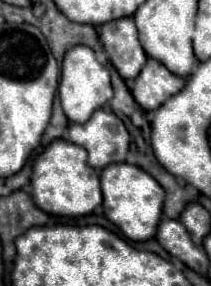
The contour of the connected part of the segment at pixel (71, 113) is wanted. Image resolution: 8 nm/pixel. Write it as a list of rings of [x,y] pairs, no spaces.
[[[73,46],[65,54],[58,91],[65,116],[69,118],[69,122],[79,122],[79,124],[87,122],[89,116],[95,110],[103,108],[111,100],[111,96],[113,96],[109,70],[103,64],[99,64],[95,52],[89,46]]]

